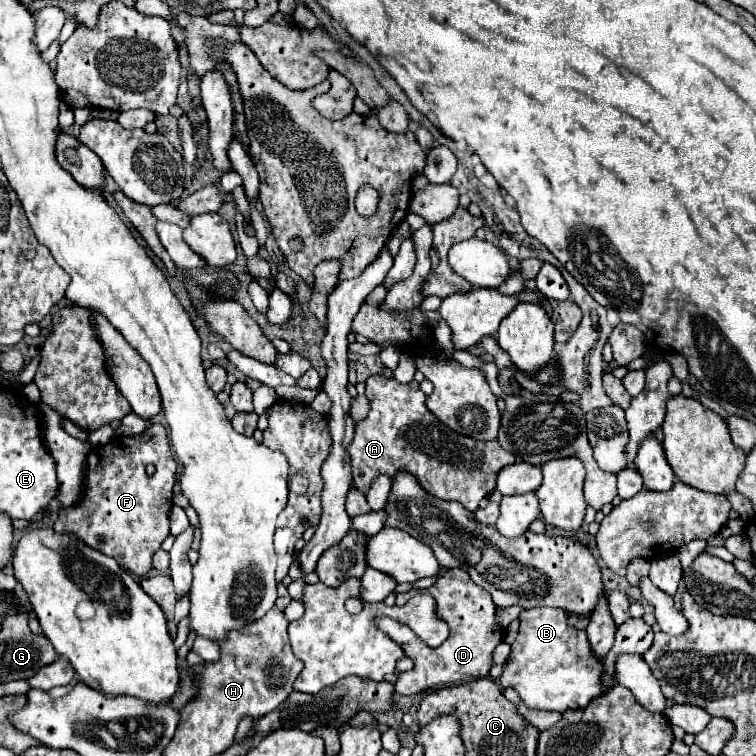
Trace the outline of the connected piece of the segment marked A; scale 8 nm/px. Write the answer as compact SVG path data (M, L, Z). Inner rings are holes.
M370 376L366 380L366 396L370 400L370 414L362 420L356 422L356 430L354 430L354 440L348 446L348 454L350 454L350 464L352 464L352 480L354 486L362 492L366 492L370 488L370 482L378 476L378 474L386 474L386 476L394 476L398 470L404 470L404 462L398 468L398 460L396 460L396 452L404 452L404 426L406 426L406 470L410 474L414 474L418 478L418 482L422 484L424 490L428 490L432 496L442 498L442 500L456 500L460 502L466 510L474 512L478 508L478 502L484 496L490 496L494 486L496 486L496 474L500 468L508 466L514 462L514 454L504 450L498 442L476 442L468 436L456 434L454 430L450 430L448 426L444 426L426 406L424 400L426 396L422 394L422 390L418 388L418 382L410 382L410 384L400 384L394 378L386 378L386 376ZM390 422L406 422L402 424L402 438L396 438L396 424L392 428Z

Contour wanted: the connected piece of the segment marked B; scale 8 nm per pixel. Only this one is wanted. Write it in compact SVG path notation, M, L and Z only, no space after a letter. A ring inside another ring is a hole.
M560 608L520 612L520 630L498 682L502 688L514 688L528 706L556 712L586 708L594 698L608 692L604 686L604 660L592 652L584 630L568 626L566 612Z

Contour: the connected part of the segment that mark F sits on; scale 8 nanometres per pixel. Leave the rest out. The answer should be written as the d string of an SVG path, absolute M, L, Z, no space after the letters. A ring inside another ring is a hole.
M150 424L136 436L116 436L106 446L90 450L82 502L62 508L54 530L74 534L86 546L112 556L136 576L146 576L152 570L154 552L170 534L168 512L172 508L174 472L176 460L162 424ZM148 464L156 466L154 476L146 474Z

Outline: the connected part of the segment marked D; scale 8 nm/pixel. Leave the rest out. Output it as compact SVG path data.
M452 568L444 576L438 576L438 580L426 590L406 592L404 602L416 594L434 596L436 616L448 624L450 634L448 634L448 640L442 644L442 648L428 648L426 644L414 638L414 632L410 632L410 628L386 616L376 618L376 626L386 636L390 636L396 644L400 644L404 648L404 654L414 662L414 668L410 672L398 674L398 682L394 684L396 692L400 696L414 696L434 686L452 686L452 682L464 682L468 678L484 678L490 670L492 650L500 644L500 630L494 626L492 596L484 588L476 586L468 578L466 570L460 570L460 568Z

